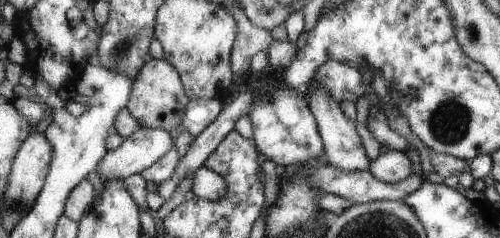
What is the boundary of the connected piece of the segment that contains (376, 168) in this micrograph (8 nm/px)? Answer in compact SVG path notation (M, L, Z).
M387 150L373 159L368 171L378 181L398 183L412 174L411 161L403 152Z

